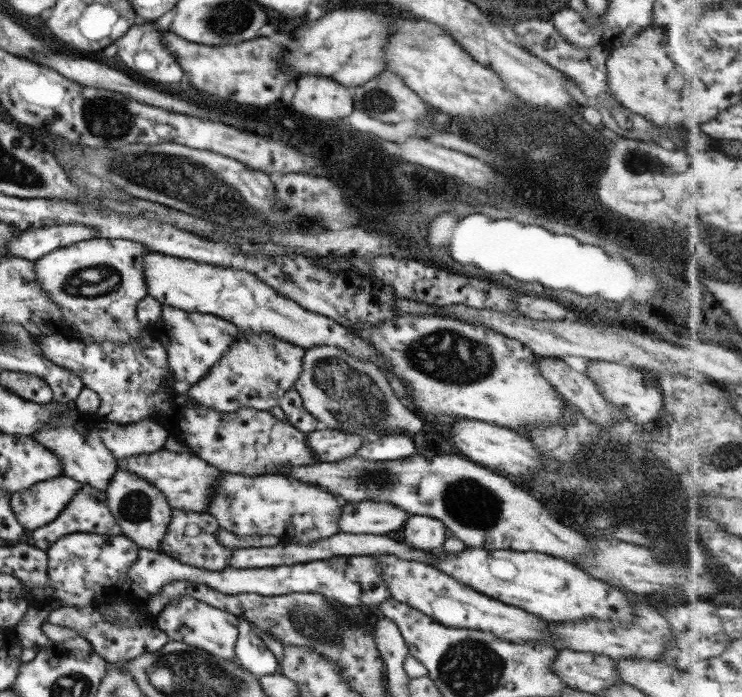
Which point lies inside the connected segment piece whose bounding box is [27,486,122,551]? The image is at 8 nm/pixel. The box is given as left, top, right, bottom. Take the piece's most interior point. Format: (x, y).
(87, 512)

